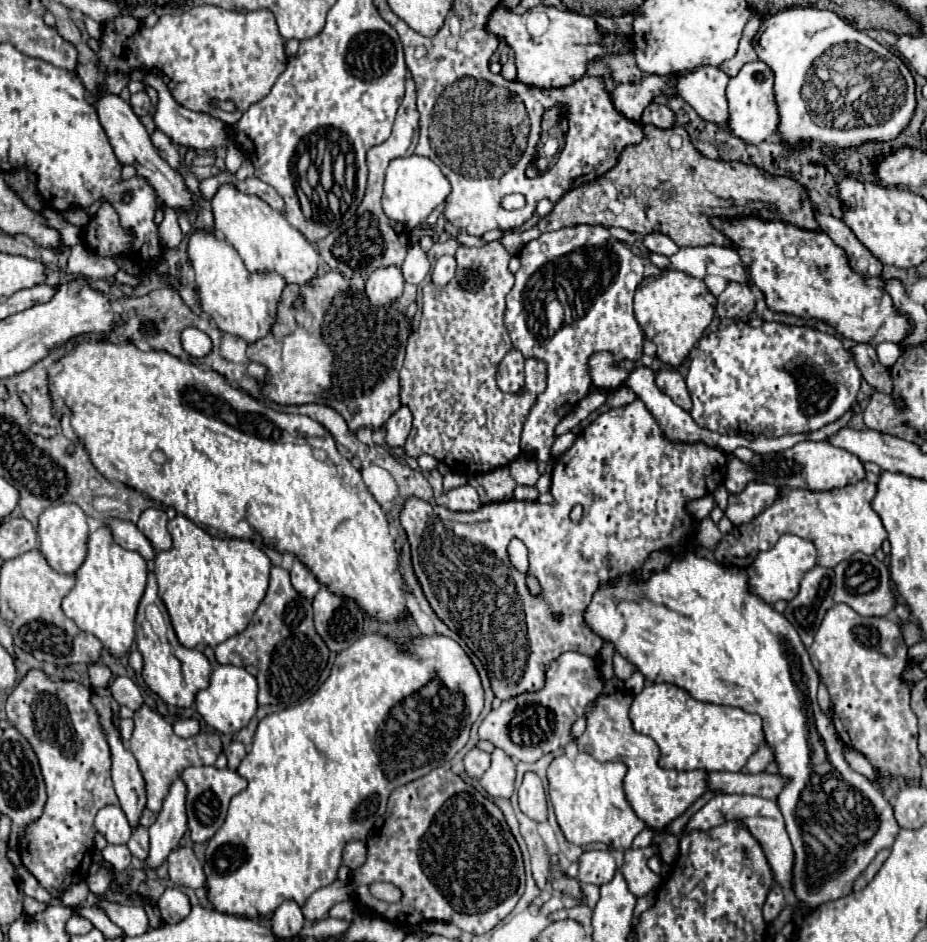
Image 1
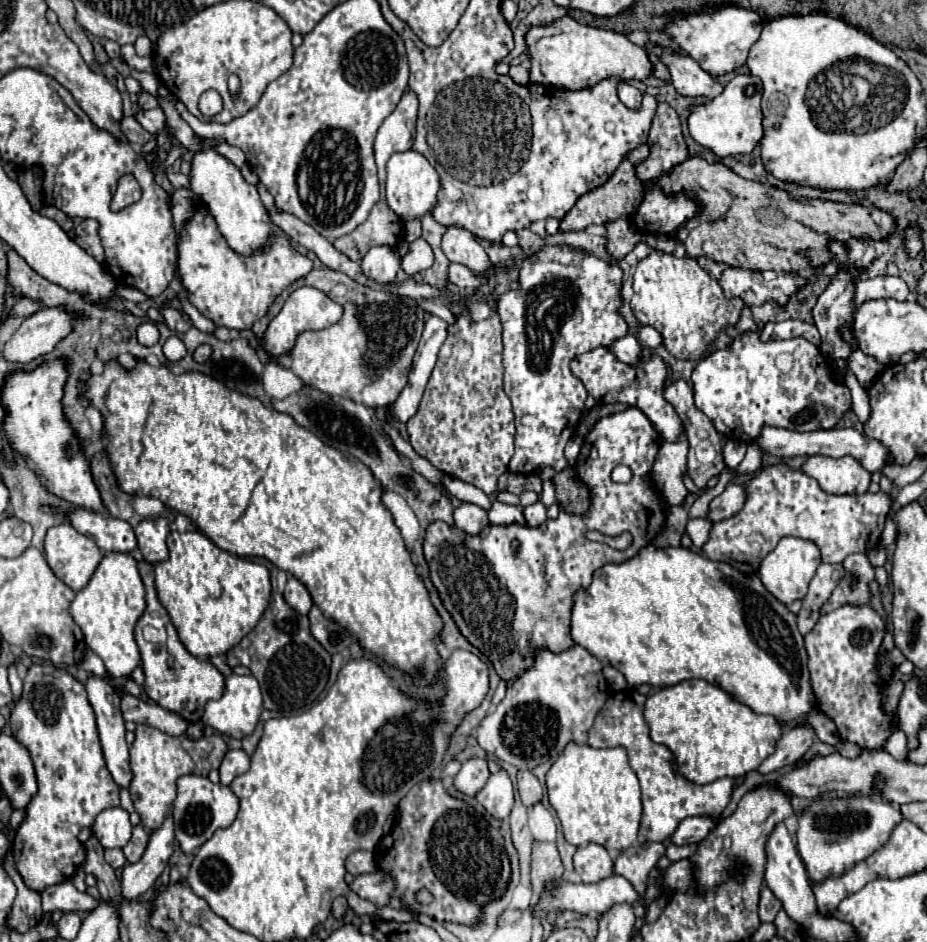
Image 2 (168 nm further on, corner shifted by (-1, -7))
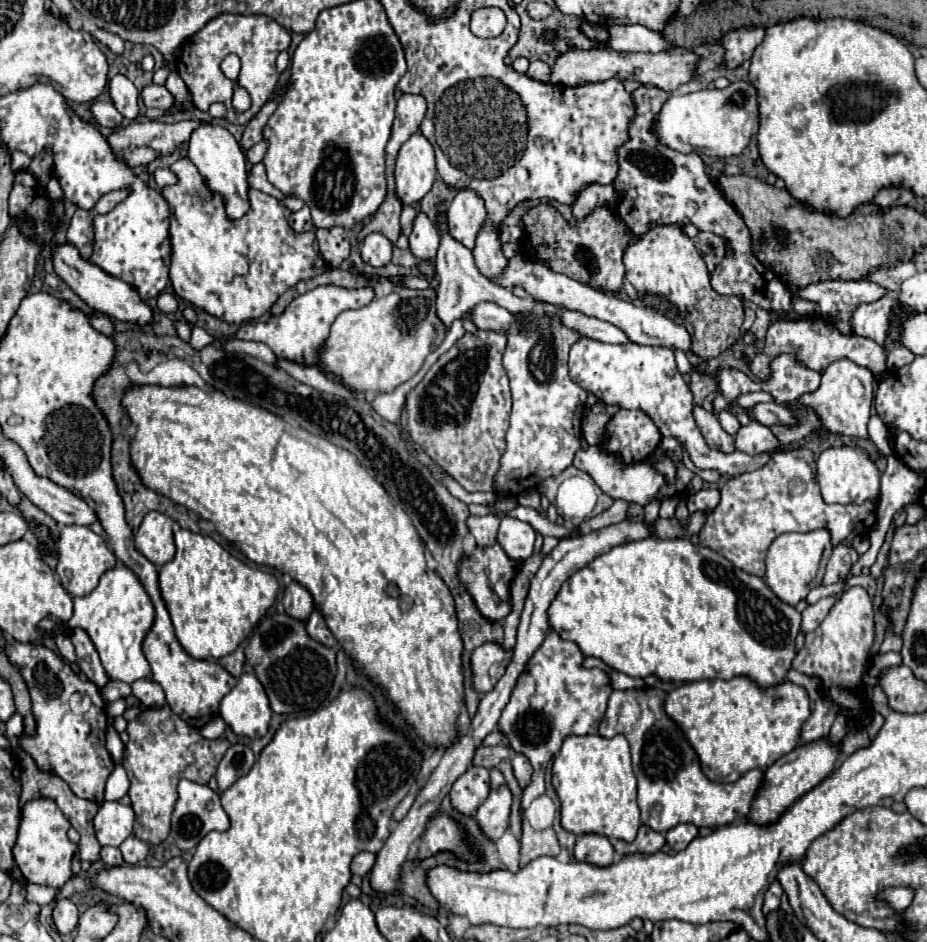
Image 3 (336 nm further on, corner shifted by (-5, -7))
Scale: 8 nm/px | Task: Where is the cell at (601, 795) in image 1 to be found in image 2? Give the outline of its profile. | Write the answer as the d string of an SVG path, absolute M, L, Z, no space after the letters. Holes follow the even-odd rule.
M569 743L547 771L549 803L557 811L565 839L571 845L597 843L625 851L637 843L641 821L641 793L637 775L627 763L625 749L591 749Z

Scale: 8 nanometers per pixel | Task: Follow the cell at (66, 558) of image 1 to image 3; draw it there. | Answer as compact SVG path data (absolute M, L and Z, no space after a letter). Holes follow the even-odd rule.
M65 525L59 531L59 541L57 541L57 577L61 581L61 585L65 587L65 591L71 597L83 597L89 595L97 583L99 577L113 569L117 565L115 555L107 549L103 537L99 537L97 533L93 533L89 527L81 527L81 525Z

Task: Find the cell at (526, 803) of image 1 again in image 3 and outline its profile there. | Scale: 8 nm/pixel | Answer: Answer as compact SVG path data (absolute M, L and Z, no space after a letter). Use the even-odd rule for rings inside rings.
M515 753L515 757L511 759L511 765L513 765L513 771L515 771L515 777L517 777L519 785L527 787L527 781L531 779L531 773L533 773L533 767L531 767L529 759L521 753Z

